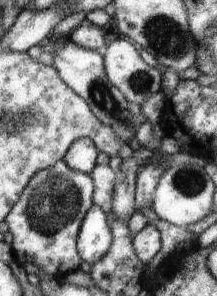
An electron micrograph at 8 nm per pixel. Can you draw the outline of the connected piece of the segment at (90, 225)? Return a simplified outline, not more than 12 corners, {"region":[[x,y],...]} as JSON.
{"region":[[93,204],[77,236],[86,263],[97,262],[112,243],[107,213]]}

